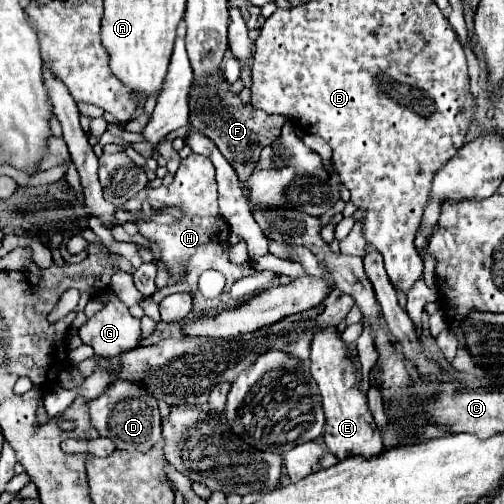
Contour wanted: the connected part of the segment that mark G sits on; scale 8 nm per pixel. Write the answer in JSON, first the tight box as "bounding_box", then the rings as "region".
{"bounding_box":[78,297,140,357],"region":[[[114,297],[102,311],[88,319],[78,335],[84,345],[90,345],[98,357],[116,357],[140,345],[140,319],[132,317],[128,307]]]}

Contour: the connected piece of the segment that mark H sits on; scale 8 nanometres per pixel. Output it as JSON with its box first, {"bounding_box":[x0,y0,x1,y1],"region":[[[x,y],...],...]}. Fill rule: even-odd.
{"bounding_box":[124,155,258,291],"region":[[[188,155],[186,159],[182,159],[176,175],[174,175],[174,183],[170,187],[160,187],[160,189],[150,189],[150,191],[140,191],[138,195],[134,195],[124,209],[128,213],[134,215],[134,223],[140,231],[142,237],[146,237],[152,245],[156,245],[162,253],[162,257],[156,263],[158,267],[158,275],[156,275],[156,287],[170,287],[176,285],[178,281],[188,281],[188,283],[198,283],[198,277],[208,271],[220,271],[226,277],[226,287],[224,291],[230,289],[232,283],[236,283],[238,279],[246,277],[246,275],[254,275],[258,273],[250,261],[236,265],[230,261],[230,229],[224,221],[224,217],[220,217],[220,209],[218,209],[218,193],[216,193],[216,181],[214,181],[214,165],[212,161],[208,161],[208,157],[204,155]],[[148,199],[160,199],[164,201],[168,207],[174,207],[178,211],[178,219],[172,225],[160,225],[156,221],[144,221],[140,219],[140,203],[138,201],[148,201]],[[178,263],[186,263],[188,265],[188,275],[178,275],[176,267]]]}

